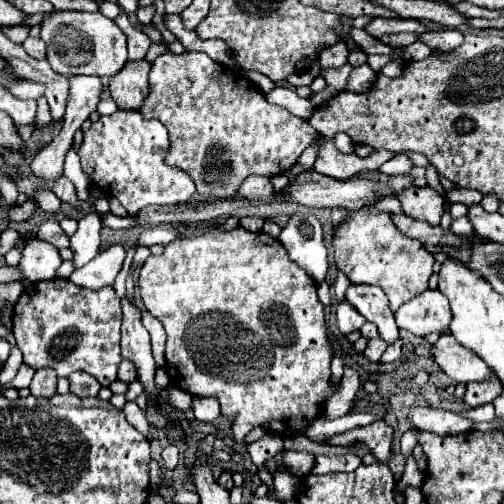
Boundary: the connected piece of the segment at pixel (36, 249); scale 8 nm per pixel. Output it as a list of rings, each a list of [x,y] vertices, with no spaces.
[[[26,235],[26,241],[28,243],[22,251],[22,261],[18,265],[20,271],[24,271],[24,277],[32,283],[54,279],[56,269],[62,263],[58,249],[32,235]]]

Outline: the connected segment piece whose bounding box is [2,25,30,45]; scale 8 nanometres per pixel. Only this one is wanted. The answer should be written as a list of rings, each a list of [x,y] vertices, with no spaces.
[[[16,25],[16,27],[4,27],[2,29],[14,43],[18,43],[18,45],[22,45],[24,43],[24,39],[28,37],[28,27],[20,27],[20,25]]]

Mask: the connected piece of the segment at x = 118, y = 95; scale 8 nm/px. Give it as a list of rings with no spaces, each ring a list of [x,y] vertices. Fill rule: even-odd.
[[[128,61],[114,77],[110,77],[110,93],[120,109],[140,109],[144,95],[148,95],[148,71],[146,61]]]

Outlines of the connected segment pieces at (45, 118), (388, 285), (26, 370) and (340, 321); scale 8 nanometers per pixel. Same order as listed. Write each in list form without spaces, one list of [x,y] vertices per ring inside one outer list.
[[[45,97],[37,100],[37,111],[35,116],[35,128],[41,128],[52,121],[50,108]]]
[[[374,205],[350,211],[346,221],[334,229],[334,263],[350,279],[350,283],[378,285],[390,299],[390,309],[396,311],[408,299],[428,289],[434,257],[422,243],[400,233],[390,211],[380,211]]]
[[[23,363],[16,374],[16,377],[12,380],[8,387],[4,387],[4,389],[2,389],[1,387],[1,392],[10,387],[14,387],[18,390],[21,388],[28,388],[30,386],[34,373],[35,371],[31,367],[28,367],[28,365]]]
[[[348,301],[338,305],[338,309],[336,309],[336,325],[338,325],[338,331],[342,335],[348,335],[352,331],[360,331],[360,327],[364,323],[366,323],[366,319],[358,311],[352,311],[352,307],[348,307]]]

